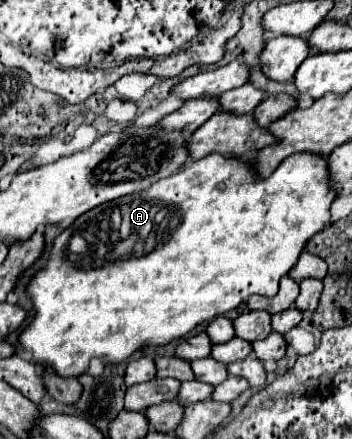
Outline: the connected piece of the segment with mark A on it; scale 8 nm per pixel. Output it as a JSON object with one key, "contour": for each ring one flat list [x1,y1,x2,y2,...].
{"contour":[[211,153,188,167,190,162,192,159,188,157,184,165,177,171,181,171,181,173,161,179,141,193,125,195,125,197,113,199,109,203,103,203,99,207,93,207,91,211,77,217,61,235,55,237,47,265,41,267,25,285,25,295,33,303,33,319,19,335,19,345,31,353,31,363,39,365,41,373,45,369,53,369,63,379,79,377,89,371,89,361,93,357,101,359,105,365,117,365,117,363,129,359,135,351,139,351,143,347,159,347,159,345,171,343,173,339,185,337,197,325,209,323,215,317,227,313,229,309,235,309,237,305,247,301,247,297,253,293,273,297,279,289,279,279,295,265,301,249,305,247,305,241,331,223,329,205,335,199,335,193,327,185,327,159,323,159,319,155,293,153,273,171,273,175,269,179,259,179,251,171,249,163,245,163,245,161,227,161,227,157,223,159,217,153]]}

